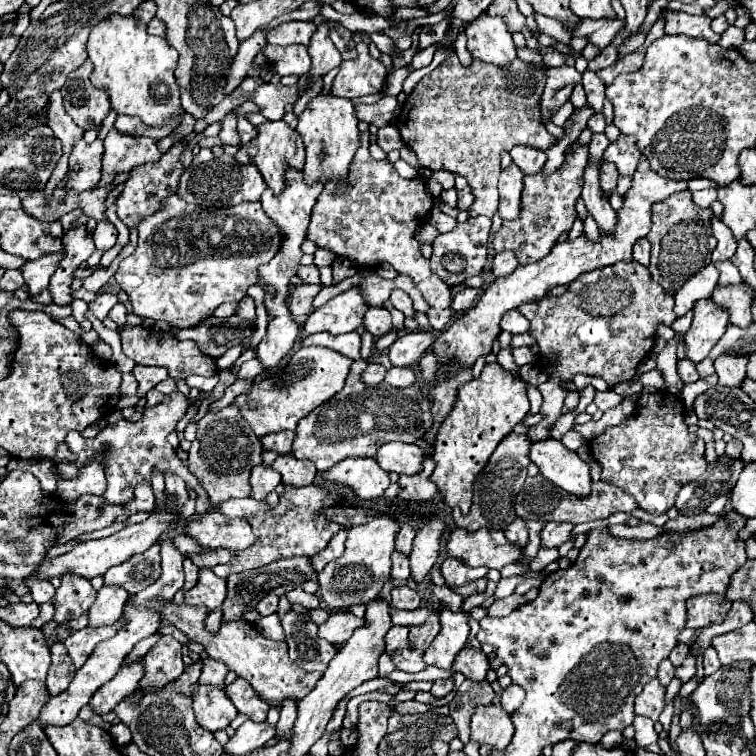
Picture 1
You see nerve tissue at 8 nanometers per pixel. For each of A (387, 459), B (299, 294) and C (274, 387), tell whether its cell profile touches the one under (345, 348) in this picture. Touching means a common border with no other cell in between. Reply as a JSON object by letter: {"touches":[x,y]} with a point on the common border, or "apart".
{"A":"apart","B":"apart","C":{"touches":[329,348]}}

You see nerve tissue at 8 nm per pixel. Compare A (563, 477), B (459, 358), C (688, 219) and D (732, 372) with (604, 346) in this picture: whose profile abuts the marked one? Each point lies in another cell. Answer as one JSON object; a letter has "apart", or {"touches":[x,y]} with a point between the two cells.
{"A":{"touches":[540,440]},"B":{"touches":[600,268]},"C":{"touches":[656,282]},"D":"apart"}

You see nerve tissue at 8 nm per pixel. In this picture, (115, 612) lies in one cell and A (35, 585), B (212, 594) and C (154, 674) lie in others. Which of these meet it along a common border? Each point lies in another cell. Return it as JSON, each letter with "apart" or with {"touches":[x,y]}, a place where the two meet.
{"A":"apart","B":"apart","C":"apart"}

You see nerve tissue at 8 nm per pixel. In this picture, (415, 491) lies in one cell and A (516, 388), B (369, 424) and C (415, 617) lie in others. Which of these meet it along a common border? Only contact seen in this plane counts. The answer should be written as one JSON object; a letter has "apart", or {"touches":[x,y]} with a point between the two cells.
{"A":{"touches":[431,475]},"B":"apart","C":"apart"}

